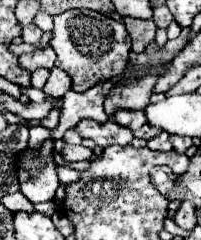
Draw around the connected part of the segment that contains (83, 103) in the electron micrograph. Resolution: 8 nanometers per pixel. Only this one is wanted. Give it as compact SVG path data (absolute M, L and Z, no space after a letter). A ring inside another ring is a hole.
M118 77L104 81L102 85L96 85L96 87L84 91L84 93L66 91L64 105L62 105L62 121L60 121L58 129L56 131L34 131L34 127L30 127L30 143L28 145L38 147L38 143L46 141L46 137L58 139L58 137L64 135L66 129L74 127L82 119L96 119L96 121L110 119L104 111L104 97L116 81L118 81Z

